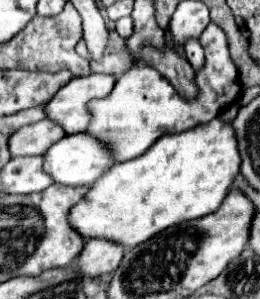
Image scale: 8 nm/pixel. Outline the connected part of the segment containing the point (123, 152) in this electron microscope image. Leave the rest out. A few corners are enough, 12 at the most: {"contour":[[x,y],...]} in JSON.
{"contour":[[220,26],[200,34],[198,94],[134,66],[90,102],[118,162],[210,122],[242,94]]}

